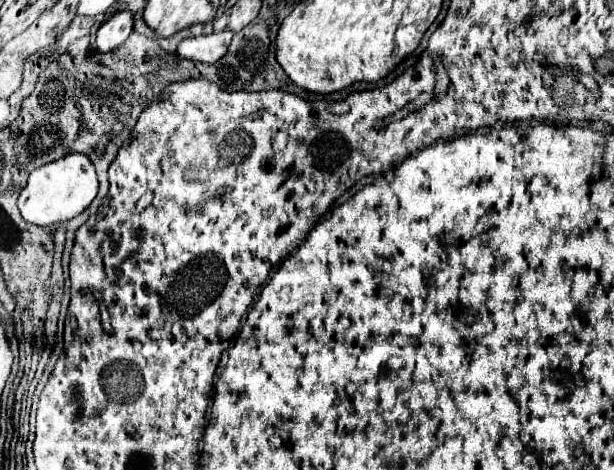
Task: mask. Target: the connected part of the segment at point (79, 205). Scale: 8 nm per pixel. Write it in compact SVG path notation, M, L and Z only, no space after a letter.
M69 153L57 161L41 165L29 173L27 185L17 199L17 207L27 223L33 225L55 225L69 221L83 213L97 195L95 167L83 153Z

